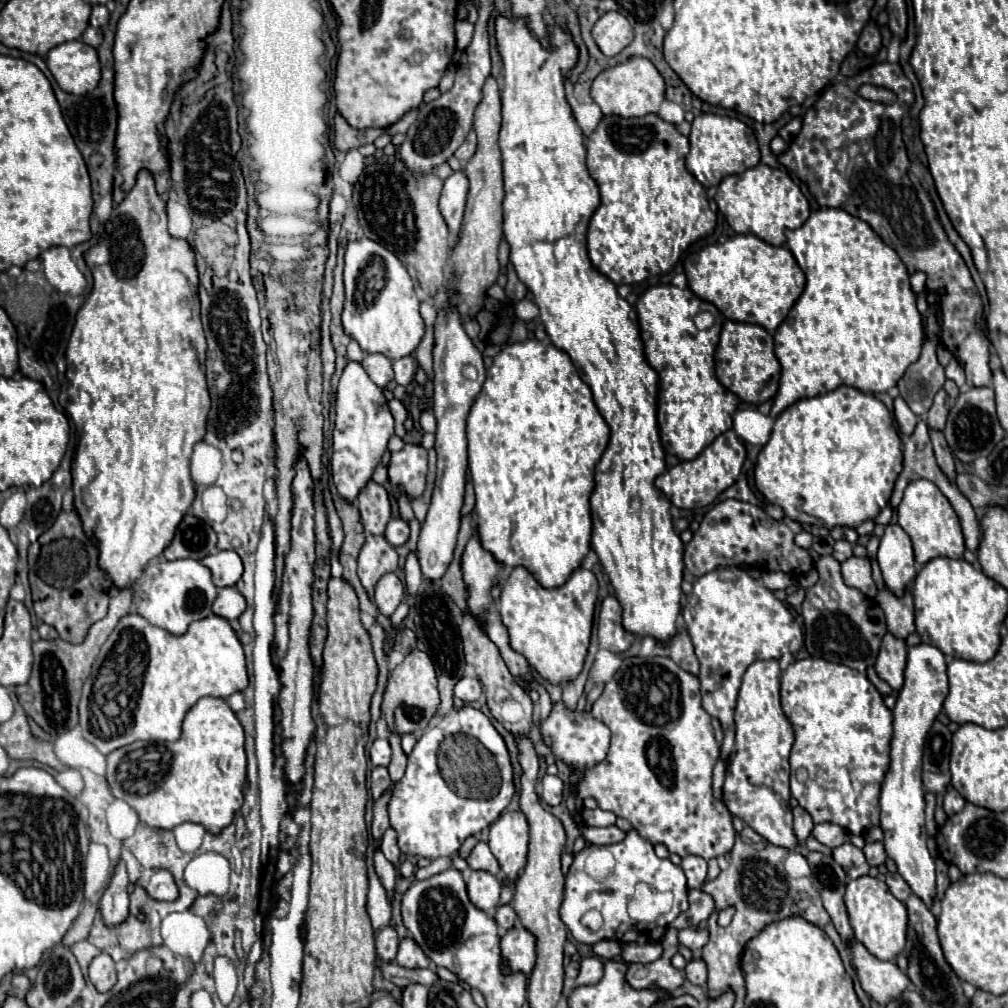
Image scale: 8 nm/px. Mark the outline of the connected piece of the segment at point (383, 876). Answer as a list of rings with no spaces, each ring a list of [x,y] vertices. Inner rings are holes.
[[[378,850],[378,852],[374,854],[374,868],[376,868],[376,874],[378,874],[380,882],[382,882],[384,888],[388,890],[388,896],[392,898],[392,894],[394,894],[394,882],[396,882],[396,868],[394,868],[394,864],[388,862],[388,860],[384,858],[384,854]]]

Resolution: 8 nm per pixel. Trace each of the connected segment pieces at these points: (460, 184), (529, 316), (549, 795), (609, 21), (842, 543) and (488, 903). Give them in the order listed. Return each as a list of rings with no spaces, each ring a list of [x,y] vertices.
[[[454,172],[450,178],[446,178],[440,196],[440,212],[452,234],[458,234],[458,228],[462,224],[466,194],[468,194],[468,178],[464,176],[464,172]]]
[[[523,299],[516,303],[515,314],[518,319],[530,322],[538,317],[539,309],[533,301]]]
[[[544,776],[542,778],[542,800],[550,806],[558,806],[562,802],[562,794],[564,794],[564,784],[558,776]]]
[[[606,12],[592,28],[592,38],[606,56],[620,54],[634,38],[632,26],[618,12]]]
[[[838,540],[838,542],[834,544],[832,556],[834,556],[838,562],[844,562],[844,560],[852,558],[852,544],[846,542],[846,540]]]
[[[482,870],[472,872],[466,886],[468,886],[470,900],[478,910],[492,912],[498,906],[500,880],[496,876],[492,876],[490,872],[482,872]]]

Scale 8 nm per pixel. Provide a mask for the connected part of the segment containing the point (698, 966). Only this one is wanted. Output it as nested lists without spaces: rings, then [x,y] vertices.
[[[700,956],[694,958],[694,960],[690,960],[690,962],[686,964],[684,974],[686,974],[686,978],[688,978],[692,984],[696,984],[696,986],[704,986],[706,980],[708,980],[706,964],[704,964],[704,960],[702,960]]]

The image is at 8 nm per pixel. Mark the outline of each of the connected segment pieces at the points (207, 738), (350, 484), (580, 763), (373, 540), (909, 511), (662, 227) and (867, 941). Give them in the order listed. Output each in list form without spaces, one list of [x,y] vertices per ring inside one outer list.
[[[206,696],[206,698],[200,698],[186,714],[184,718],[184,726],[182,726],[182,736],[176,740],[176,742],[132,742],[124,748],[118,748],[114,752],[108,754],[108,786],[112,790],[112,794],[120,800],[124,800],[126,804],[130,804],[136,812],[138,812],[138,818],[148,824],[150,828],[164,828],[164,830],[172,830],[184,822],[196,822],[196,824],[202,824],[208,832],[212,834],[218,834],[222,828],[226,828],[234,814],[242,808],[242,802],[244,802],[244,796],[242,796],[242,788],[244,788],[244,782],[246,782],[246,753],[244,748],[245,736],[244,728],[242,724],[238,722],[236,714],[230,710],[230,706],[226,704],[224,698],[212,698],[212,696]]]
[[[348,362],[336,392],[336,422],[334,422],[334,452],[330,460],[332,480],[338,496],[346,504],[354,504],[358,494],[368,486],[376,466],[388,450],[388,440],[394,436],[394,416],[388,402],[364,368],[356,362]]]
[[[562,702],[552,706],[552,712],[548,716],[548,720],[540,722],[542,734],[546,744],[550,744],[552,752],[564,760],[568,766],[576,766],[576,768],[592,768],[594,764],[598,764],[600,760],[606,758],[608,752],[608,742],[610,742],[610,732],[604,724],[600,724],[598,720],[594,720],[590,714],[582,716],[580,712],[570,712],[564,708]]]
[[[366,536],[366,544],[358,556],[358,578],[368,592],[368,598],[374,600],[376,582],[388,574],[398,570],[398,552],[384,536]]]
[[[914,480],[904,490],[904,498],[898,506],[898,524],[910,536],[914,544],[914,558],[918,564],[926,564],[932,558],[946,556],[946,558],[962,558],[966,544],[960,520],[948,502],[948,498],[938,490],[936,484],[930,480]]]
[[[658,114],[632,120],[604,116],[594,134],[588,138],[586,150],[588,172],[596,180],[602,198],[588,225],[586,248],[594,268],[616,286],[640,284],[652,274],[670,272],[690,244],[714,232],[716,214],[710,210],[706,190],[684,166],[688,138],[682,136],[674,124],[664,122]]]
[[[860,876],[856,880],[850,880],[844,894],[844,904],[848,908],[850,926],[854,930],[854,936],[858,942],[862,942],[870,954],[874,954],[880,960],[894,960],[896,954],[906,944],[906,906],[892,896],[886,882],[872,876]]]

